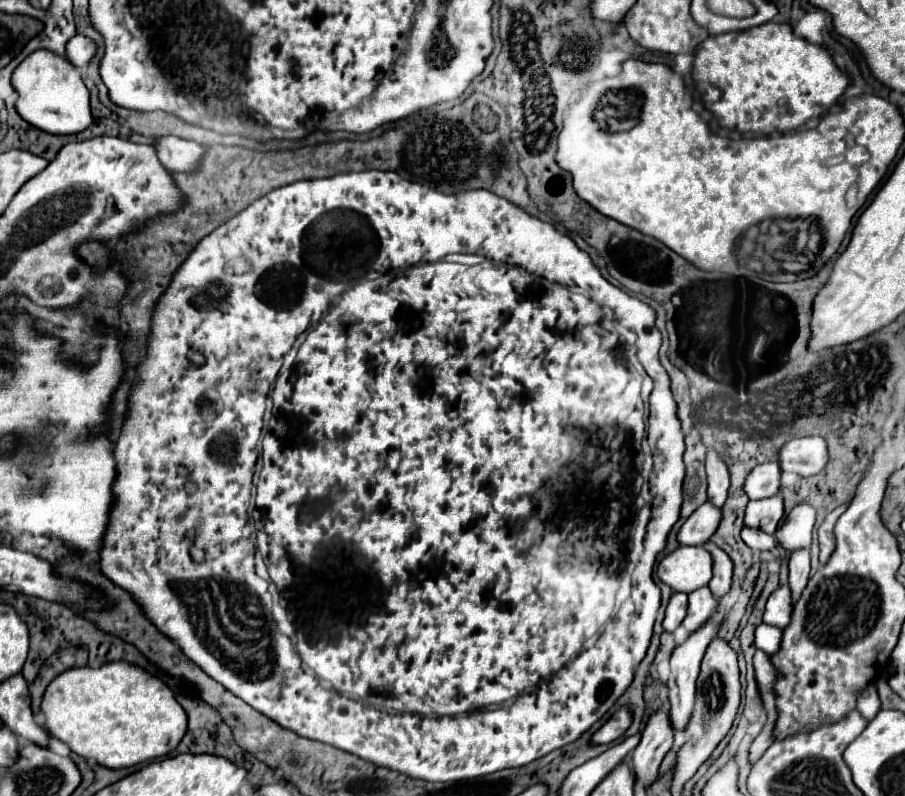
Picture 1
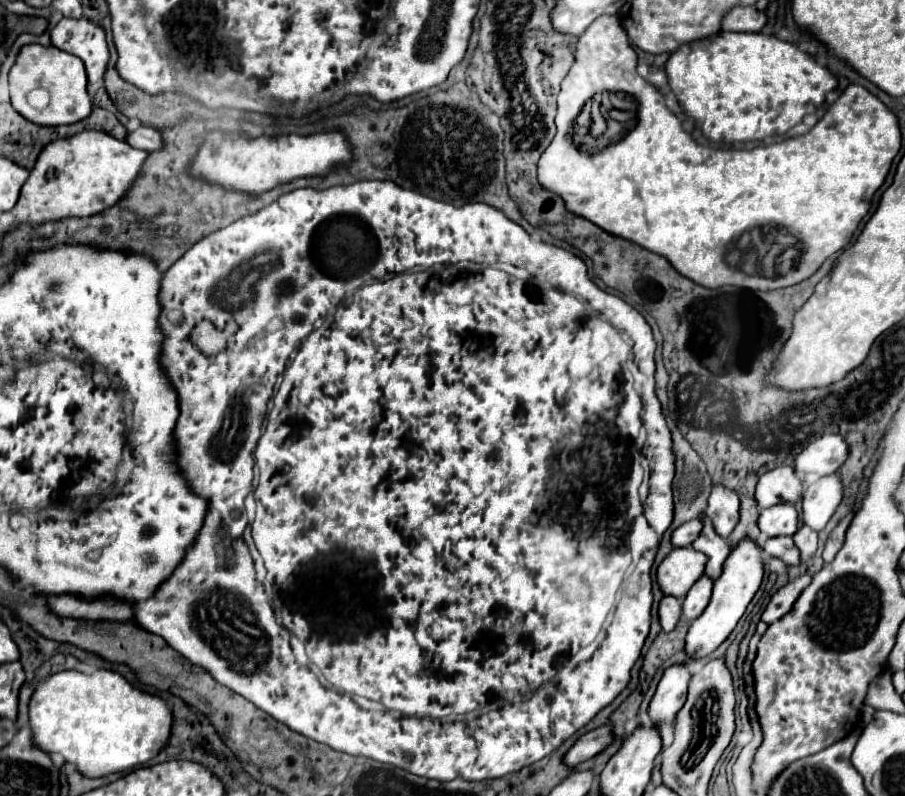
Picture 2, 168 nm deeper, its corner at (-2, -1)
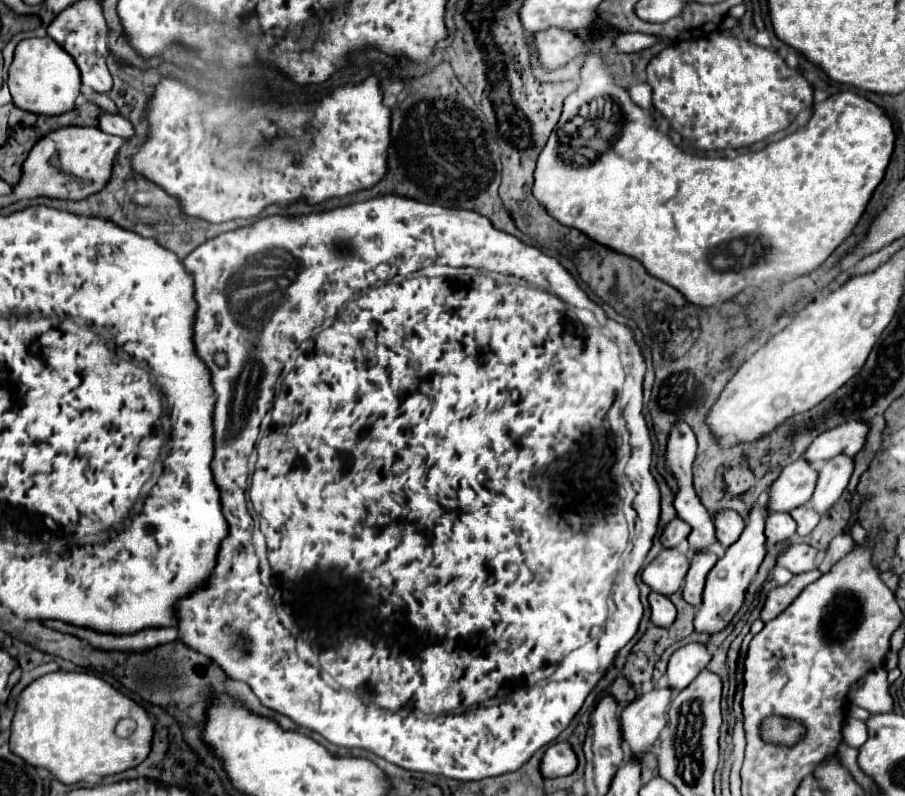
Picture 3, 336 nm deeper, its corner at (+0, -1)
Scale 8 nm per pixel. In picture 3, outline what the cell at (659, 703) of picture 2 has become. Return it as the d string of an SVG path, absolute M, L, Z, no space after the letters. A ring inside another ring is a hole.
M698 642L682 646L670 658L668 672L666 672L668 686L672 690L686 688L698 676L698 672L702 672L708 666L710 660L712 660L712 654L708 652L708 646Z

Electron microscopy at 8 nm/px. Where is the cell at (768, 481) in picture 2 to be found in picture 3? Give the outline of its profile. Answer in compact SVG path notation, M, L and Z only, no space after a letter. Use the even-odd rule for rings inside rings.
M804 458L788 464L782 474L772 482L768 492L768 508L790 512L802 504L806 504L816 486L816 468Z

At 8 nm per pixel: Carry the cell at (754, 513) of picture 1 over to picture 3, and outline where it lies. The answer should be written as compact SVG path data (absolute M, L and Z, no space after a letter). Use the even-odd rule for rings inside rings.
M772 512L766 520L766 544L774 546L796 534L796 522L788 512Z

